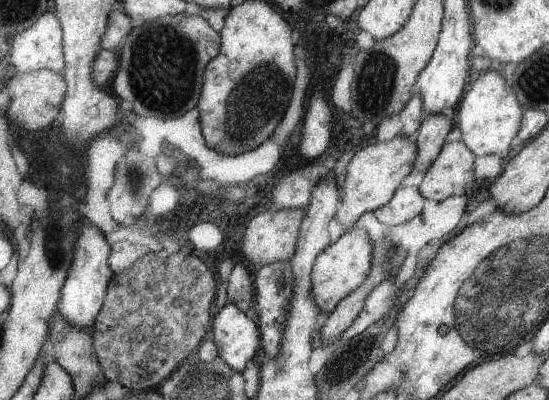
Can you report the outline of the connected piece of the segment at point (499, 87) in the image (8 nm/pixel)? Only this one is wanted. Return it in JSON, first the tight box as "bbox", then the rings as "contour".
{"bbox":[452,70,524,158],"contour":[[[496,70],[480,73],[452,114],[455,125],[461,130],[461,140],[469,149],[480,156],[495,154],[500,158],[507,157],[511,139],[517,135],[521,115],[524,115],[518,96]]]}

